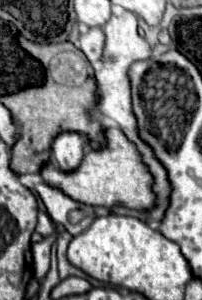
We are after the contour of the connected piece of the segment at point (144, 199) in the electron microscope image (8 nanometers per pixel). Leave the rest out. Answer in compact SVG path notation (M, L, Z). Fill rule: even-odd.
M107 129L105 135L107 135L107 147L101 151L87 149L87 155L83 157L79 169L71 173L61 173L61 171L55 171L53 163L47 163L47 167L43 167L41 171L43 179L49 185L59 187L63 193L67 193L69 197L73 197L83 205L103 205L103 207L123 205L139 211L153 209L155 207L153 175L143 163L137 151L137 145L131 143L121 129Z

